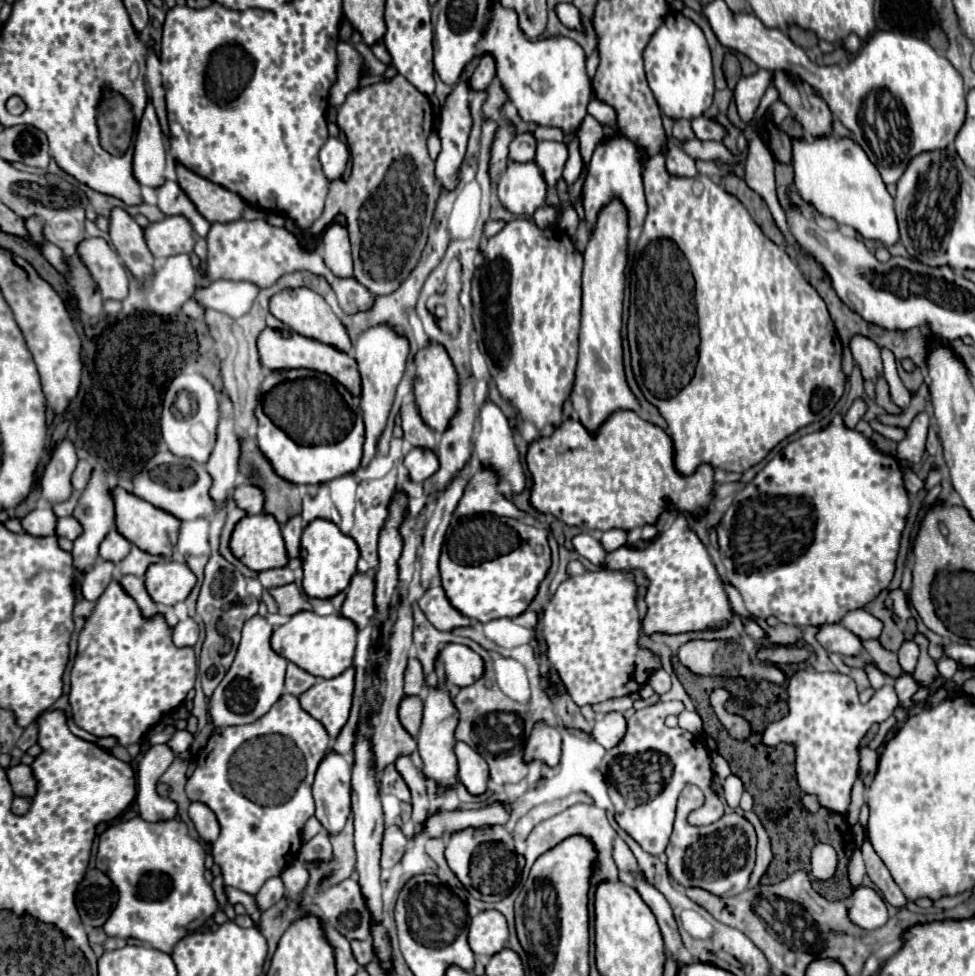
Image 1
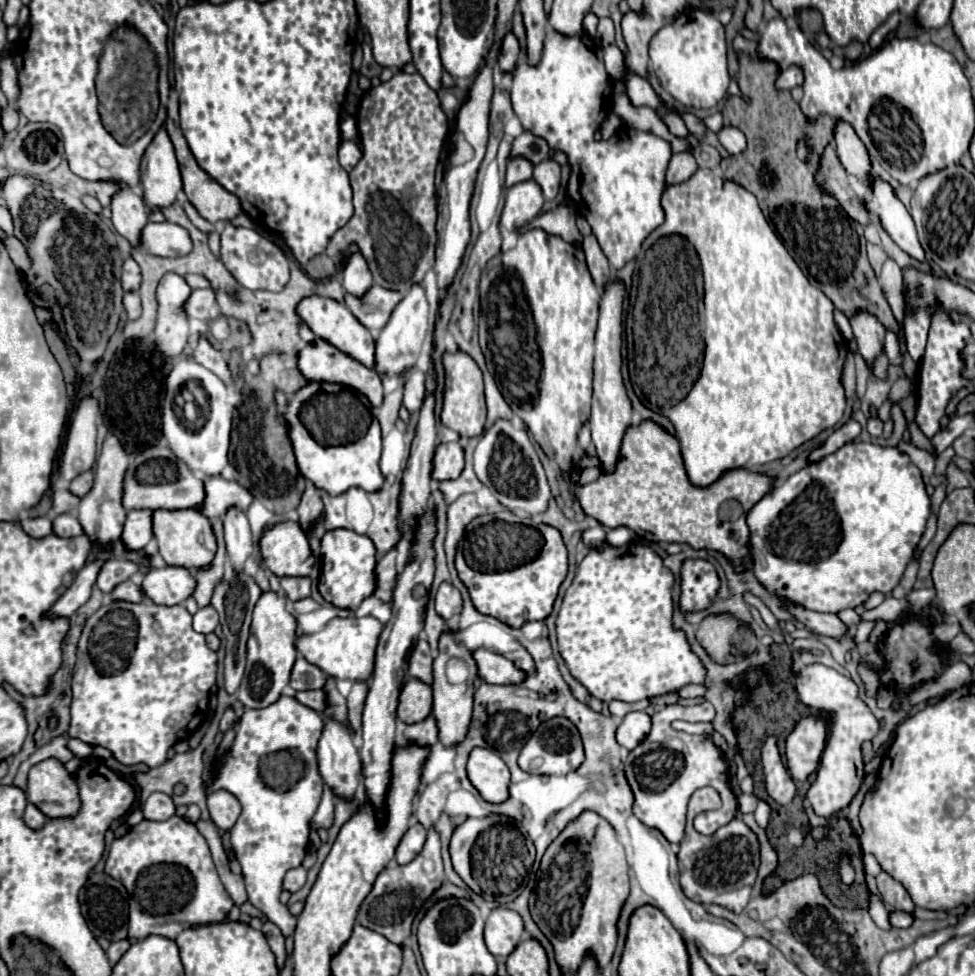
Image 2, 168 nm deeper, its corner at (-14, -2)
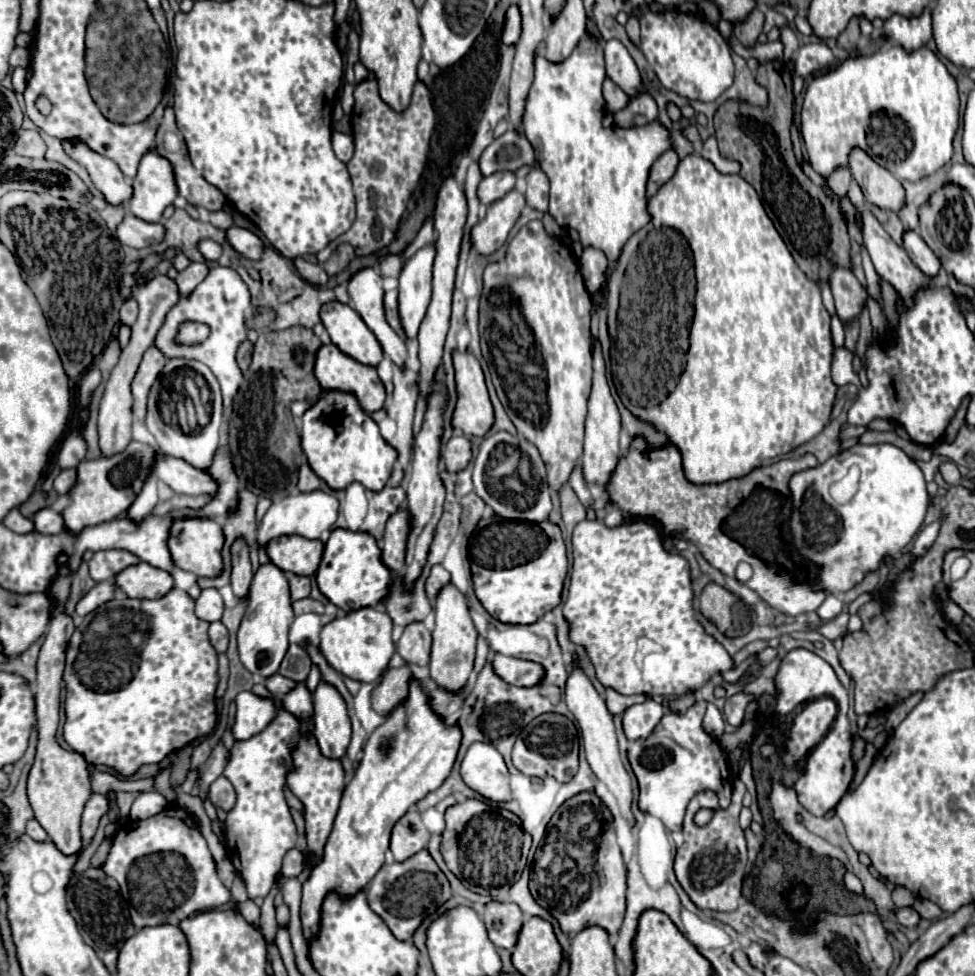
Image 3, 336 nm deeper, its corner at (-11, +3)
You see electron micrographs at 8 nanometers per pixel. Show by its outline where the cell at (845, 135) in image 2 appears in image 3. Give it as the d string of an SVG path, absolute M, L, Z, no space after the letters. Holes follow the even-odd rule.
M859 147L851 149L849 169L869 203L891 211L899 211L903 207L905 191L901 183Z

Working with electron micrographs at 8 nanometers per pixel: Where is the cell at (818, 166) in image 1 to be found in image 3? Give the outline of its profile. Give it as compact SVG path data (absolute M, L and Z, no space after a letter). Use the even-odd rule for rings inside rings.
M905 231L903 233L903 247L907 251L907 255L911 257L911 261L927 275L927 277L935 277L939 273L939 259L937 255L927 247L927 243L923 243L923 239L919 237L919 233L915 231Z

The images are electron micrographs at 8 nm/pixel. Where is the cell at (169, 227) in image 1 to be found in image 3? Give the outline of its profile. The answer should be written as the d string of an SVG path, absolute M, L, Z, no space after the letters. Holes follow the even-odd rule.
M127 213L123 223L117 227L117 239L135 249L153 247L163 241L163 223L147 223Z

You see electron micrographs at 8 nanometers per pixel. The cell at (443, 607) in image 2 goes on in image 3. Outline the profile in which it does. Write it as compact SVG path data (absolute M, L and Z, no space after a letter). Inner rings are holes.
M435 565L435 567L431 569L431 575L429 575L427 583L425 583L425 591L427 591L427 597L429 597L431 605L435 605L435 595L439 595L439 591L441 591L447 583L451 583L449 573L443 569L443 565Z

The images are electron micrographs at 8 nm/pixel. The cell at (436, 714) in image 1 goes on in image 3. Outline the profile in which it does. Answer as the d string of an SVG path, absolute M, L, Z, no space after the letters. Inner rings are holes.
M451 583L445 585L437 597L435 605L435 629L433 629L433 647L431 647L431 679L445 691L457 695L465 687L469 673L473 671L473 659L475 659L475 643L477 643L477 631L469 617L469 609L465 603L465 597L461 591L457 591ZM451 659L457 659L457 663L451 663Z

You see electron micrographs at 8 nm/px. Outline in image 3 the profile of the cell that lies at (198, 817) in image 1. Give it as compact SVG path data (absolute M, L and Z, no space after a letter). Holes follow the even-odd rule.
M219 777L211 789L209 789L209 799L215 807L223 809L223 811L231 811L231 807L235 805L235 789L229 783L227 777Z

